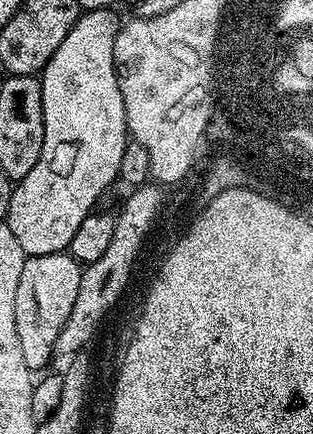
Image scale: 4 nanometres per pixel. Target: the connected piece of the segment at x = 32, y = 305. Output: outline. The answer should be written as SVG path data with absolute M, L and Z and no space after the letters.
M66 251L53 254L29 256L24 259L21 279L17 281L17 342L21 342L21 355L25 357L25 366L32 370L43 368L47 359L52 359L55 343L65 326L69 322L69 314L73 314L73 302L77 302L77 286L81 286L83 268L78 260L74 260Z

